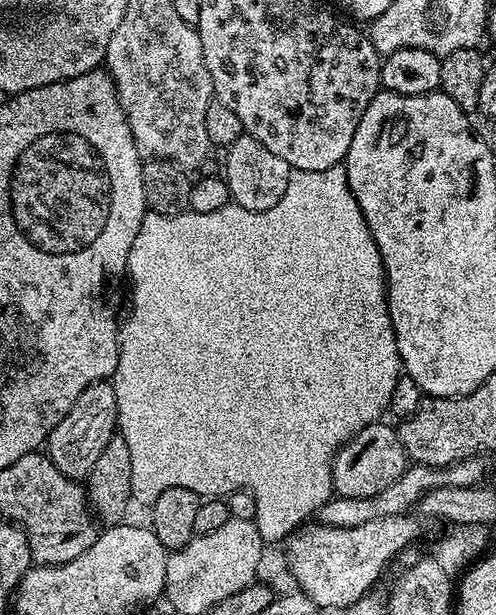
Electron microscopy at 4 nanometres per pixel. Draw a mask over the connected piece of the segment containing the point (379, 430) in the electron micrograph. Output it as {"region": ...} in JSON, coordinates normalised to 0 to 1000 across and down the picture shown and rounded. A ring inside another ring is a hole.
{"region":[[[742,691],[714,707],[669,745],[669,793],[679,808],[744,808],[786,792],[827,754],[800,699],[788,691]]]}

